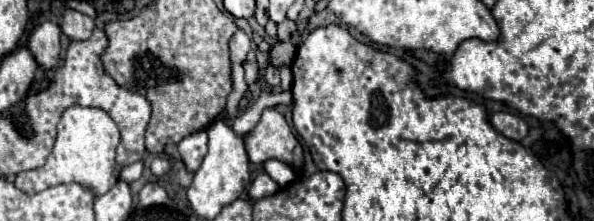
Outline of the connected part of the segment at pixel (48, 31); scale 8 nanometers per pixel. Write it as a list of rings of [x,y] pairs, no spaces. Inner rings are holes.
[[[42,23],[34,29],[28,41],[28,49],[34,55],[40,69],[54,69],[60,59],[60,27],[56,23]]]

